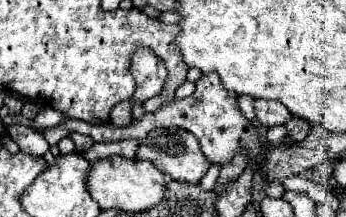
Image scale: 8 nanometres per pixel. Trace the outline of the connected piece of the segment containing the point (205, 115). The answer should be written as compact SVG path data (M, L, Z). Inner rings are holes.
M204 74L198 82L196 82L196 92L188 98L174 98L168 104L162 104L156 112L152 114L144 114L138 120L132 120L128 126L118 128L114 124L106 124L106 126L90 126L82 120L64 120L62 124L54 126L54 128L46 128L40 130L40 134L48 140L48 144L58 144L62 138L70 136L70 132L78 132L78 134L88 134L92 136L96 142L114 142L114 140L126 140L126 138L136 138L136 140L144 140L146 134L154 128L166 128L166 126L178 126L184 130L190 130L200 146L202 152L206 154L206 158L212 164L226 164L230 162L230 158L234 158L234 154L246 146L250 150L250 162L254 160L254 156L260 152L260 142L256 138L256 128L240 114L238 104L236 104L236 94L226 90L220 84L220 78L216 74Z

